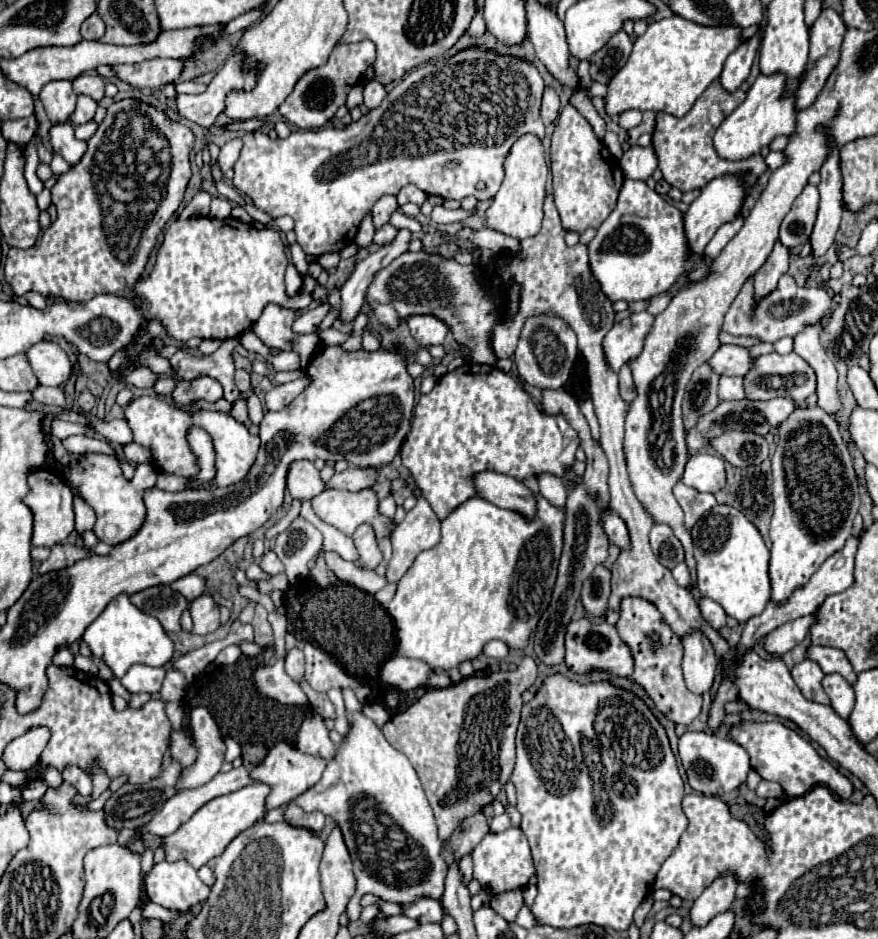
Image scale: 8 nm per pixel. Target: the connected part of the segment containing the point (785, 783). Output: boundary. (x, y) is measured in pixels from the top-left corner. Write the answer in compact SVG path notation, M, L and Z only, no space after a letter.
M739 720L735 726L731 726L727 730L727 736L747 750L747 754L751 758L751 768L755 772L759 772L761 778L779 782L783 786L785 794L791 798L803 796L815 784L827 786L831 792L835 792L843 800L847 800L853 792L851 782L835 766L831 766L825 758L817 756L815 748L805 738L801 738L797 732L783 726L781 722Z

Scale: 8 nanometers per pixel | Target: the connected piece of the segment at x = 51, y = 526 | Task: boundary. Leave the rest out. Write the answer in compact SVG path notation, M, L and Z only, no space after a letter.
M33 470L27 478L27 484L29 484L29 492L23 498L23 504L27 504L29 510L33 512L33 538L31 538L31 544L51 548L51 546L63 542L75 528L73 492L61 478L57 478L55 474L47 472L47 470Z

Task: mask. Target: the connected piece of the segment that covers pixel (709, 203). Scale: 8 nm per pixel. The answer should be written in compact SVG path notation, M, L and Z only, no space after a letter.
M727 176L727 178L715 178L715 182L709 182L699 198L689 206L687 214L683 216L683 224L685 224L685 238L687 238L687 246L691 250L691 254L701 254L703 248L709 244L709 240L713 238L713 234L717 232L717 228L725 222L731 222L735 218L735 214L739 212L739 208L743 206L745 194L743 194L743 186L741 186L741 176Z

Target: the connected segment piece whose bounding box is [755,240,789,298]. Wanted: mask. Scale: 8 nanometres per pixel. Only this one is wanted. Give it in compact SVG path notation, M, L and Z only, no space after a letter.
M777 240L765 264L755 274L755 296L763 298L763 294L771 294L779 278L787 272L787 266L789 266L789 250Z

